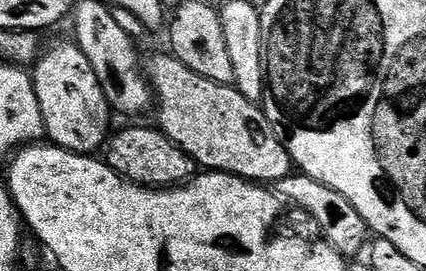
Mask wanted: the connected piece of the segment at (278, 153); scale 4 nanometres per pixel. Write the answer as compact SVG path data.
M170 53L153 56L151 64L146 64L145 74L157 100L157 111L159 107L158 126L163 134L168 135L200 168L224 171L260 185L278 184L280 179L292 174L291 154L287 151L287 144L281 138L280 132L267 118L264 108L248 101L234 85L209 81L209 77L193 73L193 69L186 67Z

